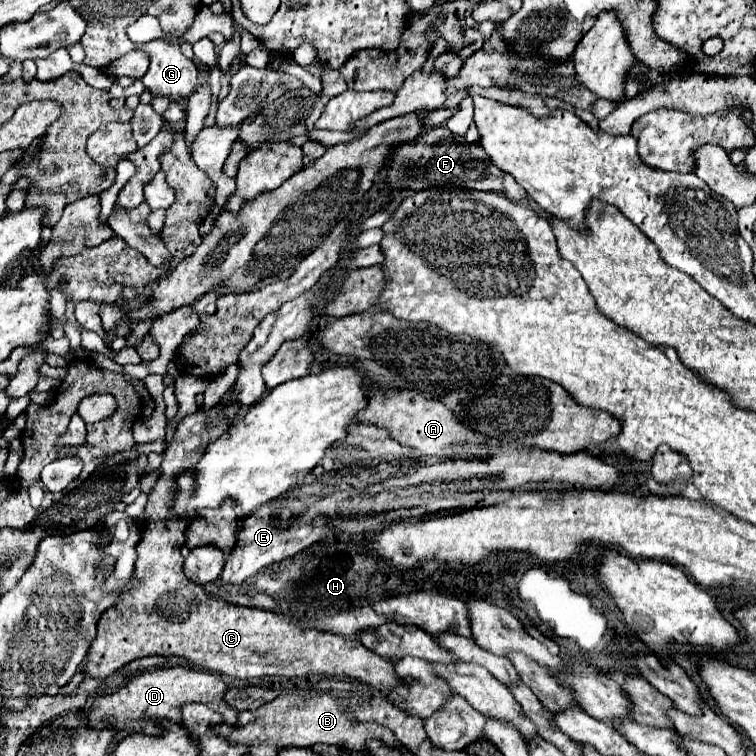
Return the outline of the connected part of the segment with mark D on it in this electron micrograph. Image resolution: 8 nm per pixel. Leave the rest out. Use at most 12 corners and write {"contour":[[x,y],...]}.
{"contour":[[159,667],[97,697],[89,727],[161,735],[185,703],[237,723],[219,673]]}

